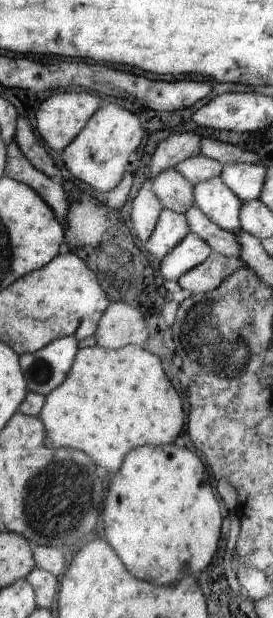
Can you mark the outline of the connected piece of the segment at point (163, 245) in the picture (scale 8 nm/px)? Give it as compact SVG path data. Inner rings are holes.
M163 209L153 234L145 240L143 245L155 258L162 260L189 233L189 222L185 214Z

